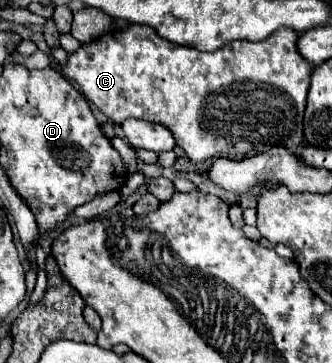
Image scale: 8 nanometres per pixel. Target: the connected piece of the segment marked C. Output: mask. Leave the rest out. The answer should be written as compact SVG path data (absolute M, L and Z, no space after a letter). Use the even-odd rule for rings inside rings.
M128 24L90 44L82 44L68 56L66 66L58 64L58 70L74 80L80 92L110 118L110 122L100 126L108 138L116 136L116 124L122 124L126 118L140 118L166 126L192 162L204 162L216 156L238 158L244 154L262 154L272 146L296 150L304 142L302 118L312 64L304 62L298 54L296 40L298 34L292 28L278 28L260 42L232 40L216 52L200 52L160 38L150 26Z

